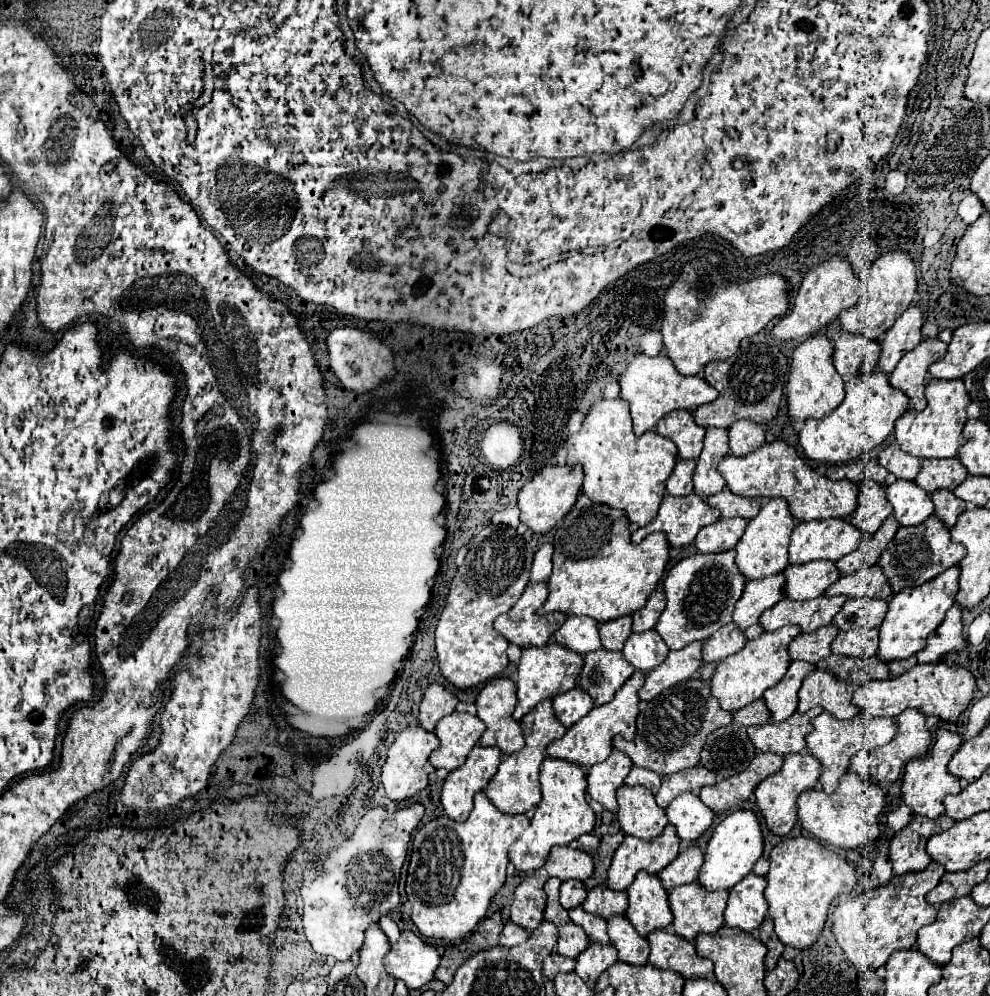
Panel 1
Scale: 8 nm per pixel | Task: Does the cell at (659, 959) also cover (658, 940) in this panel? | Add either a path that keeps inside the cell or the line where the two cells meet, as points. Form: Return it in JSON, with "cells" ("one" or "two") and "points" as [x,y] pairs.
{"cells":"one","points":[[657,950]]}

